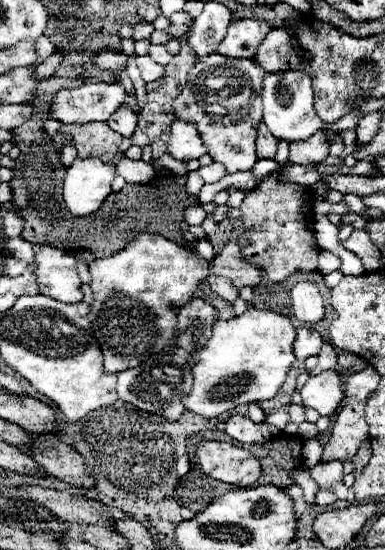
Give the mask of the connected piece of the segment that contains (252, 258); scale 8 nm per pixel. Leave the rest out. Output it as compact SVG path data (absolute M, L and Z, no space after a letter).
M289 166L279 168L277 172L261 178L257 188L245 192L245 200L241 204L243 232L237 236L237 240L229 240L213 262L211 272L227 276L237 288L257 286L261 280L261 270L273 282L285 280L295 270L317 270L319 246L315 242L311 220L313 218L311 188L279 180L279 174L287 170Z

